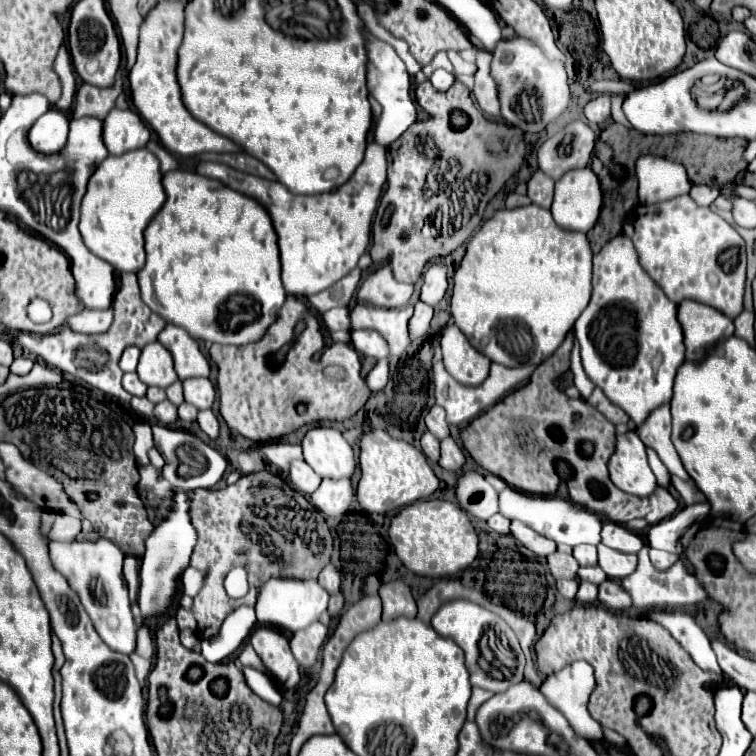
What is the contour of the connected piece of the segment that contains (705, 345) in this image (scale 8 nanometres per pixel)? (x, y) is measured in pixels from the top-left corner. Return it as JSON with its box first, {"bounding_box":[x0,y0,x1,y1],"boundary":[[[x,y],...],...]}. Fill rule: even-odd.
{"bounding_box":[677,300,735,362],"boundary":[[[683,300],[679,304],[677,320],[681,322],[685,334],[685,354],[693,362],[703,360],[717,342],[733,336],[735,332],[731,318],[695,300]]]}

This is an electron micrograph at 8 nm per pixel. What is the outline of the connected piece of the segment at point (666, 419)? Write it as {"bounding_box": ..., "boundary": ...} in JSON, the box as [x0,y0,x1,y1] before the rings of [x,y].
{"bounding_box":[637,406,691,480],"boundary":[[[661,406],[655,416],[651,416],[647,420],[647,424],[643,424],[639,430],[637,430],[639,438],[643,440],[645,446],[653,448],[661,462],[667,466],[669,474],[671,476],[679,476],[681,480],[691,480],[689,474],[685,472],[679,456],[677,456],[677,450],[671,442],[671,414],[669,414],[669,406]]]}

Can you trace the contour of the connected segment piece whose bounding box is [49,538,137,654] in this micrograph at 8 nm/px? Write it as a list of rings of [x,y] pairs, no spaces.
[[[99,538],[95,542],[69,542],[69,544],[51,542],[49,554],[51,554],[53,568],[65,576],[69,586],[81,598],[81,604],[87,610],[87,614],[89,614],[97,634],[103,638],[103,642],[117,652],[131,654],[135,650],[137,626],[133,622],[133,614],[131,614],[129,598],[127,598],[127,584],[125,584],[123,572],[121,572],[125,554],[113,542],[109,542],[105,538]]]

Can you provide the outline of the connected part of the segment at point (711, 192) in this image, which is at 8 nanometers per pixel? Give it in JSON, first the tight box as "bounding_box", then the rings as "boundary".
{"bounding_box":[689,184,721,206],"boundary":[[[699,184],[699,186],[691,186],[689,196],[691,196],[699,206],[711,206],[711,204],[715,202],[715,198],[721,196],[721,188],[719,188],[719,186]]]}

